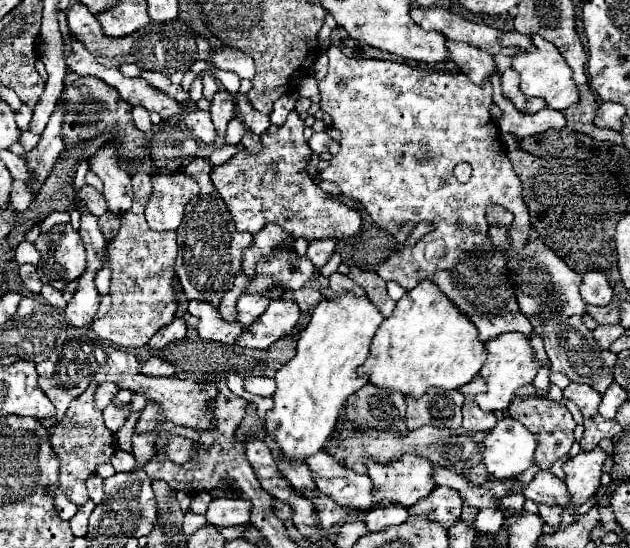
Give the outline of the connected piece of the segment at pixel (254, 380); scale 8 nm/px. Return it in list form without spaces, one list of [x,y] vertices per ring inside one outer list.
[[[244,377],[244,389],[252,395],[272,397],[276,391],[276,385],[274,385],[274,379],[270,377]]]

